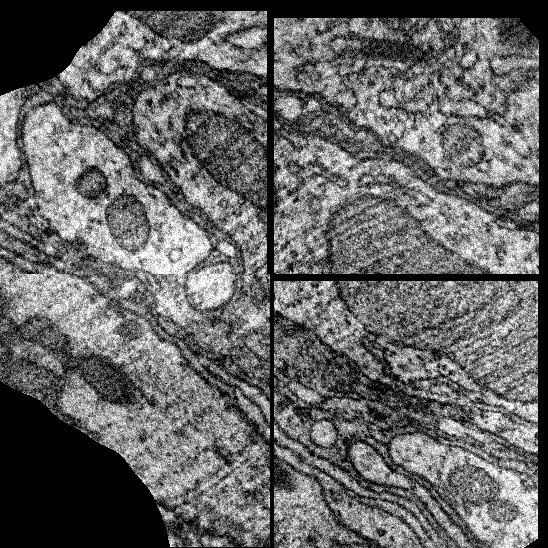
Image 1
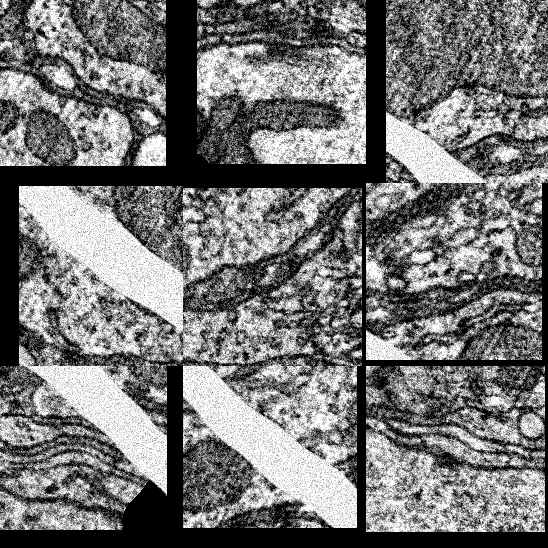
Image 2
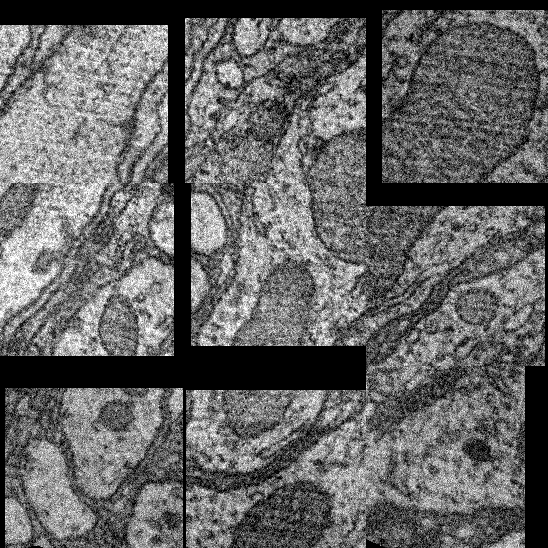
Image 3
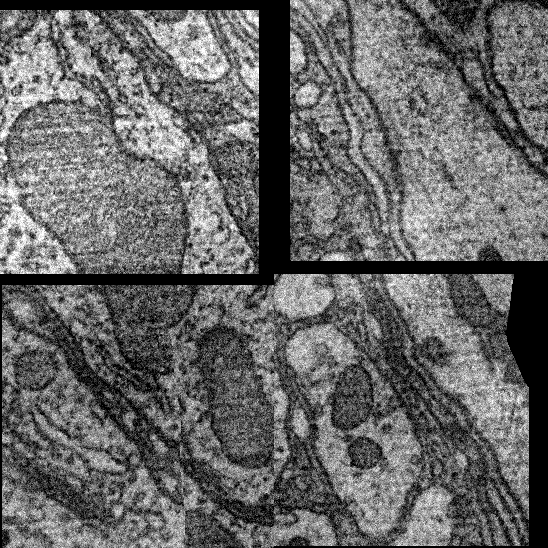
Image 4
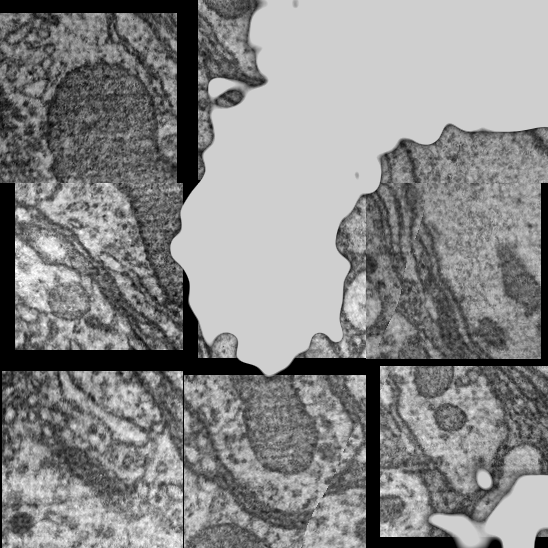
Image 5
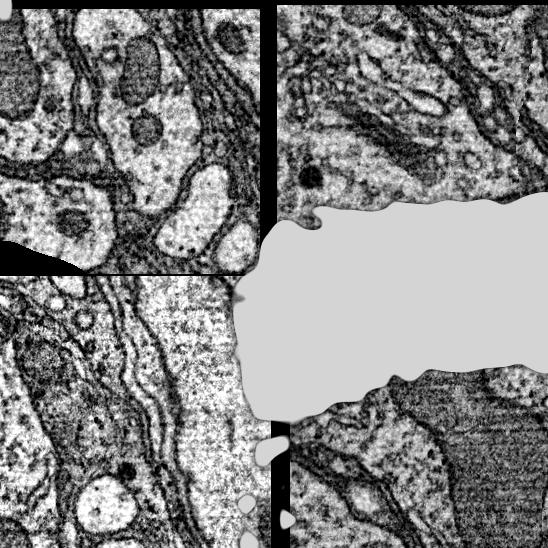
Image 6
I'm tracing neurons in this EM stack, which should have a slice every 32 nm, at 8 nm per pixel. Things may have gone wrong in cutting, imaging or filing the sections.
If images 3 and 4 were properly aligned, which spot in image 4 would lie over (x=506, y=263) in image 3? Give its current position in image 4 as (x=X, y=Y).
(x=18, y=317)

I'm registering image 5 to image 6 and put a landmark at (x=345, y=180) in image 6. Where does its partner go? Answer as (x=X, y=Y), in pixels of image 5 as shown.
(x=54, y=526)

